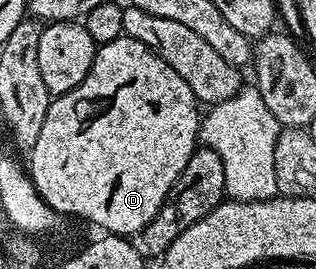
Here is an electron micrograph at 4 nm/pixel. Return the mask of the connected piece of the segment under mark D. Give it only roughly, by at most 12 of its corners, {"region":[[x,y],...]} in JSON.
{"region":[[98,46],[29,151],[40,198],[130,238],[197,148],[155,49]]}

